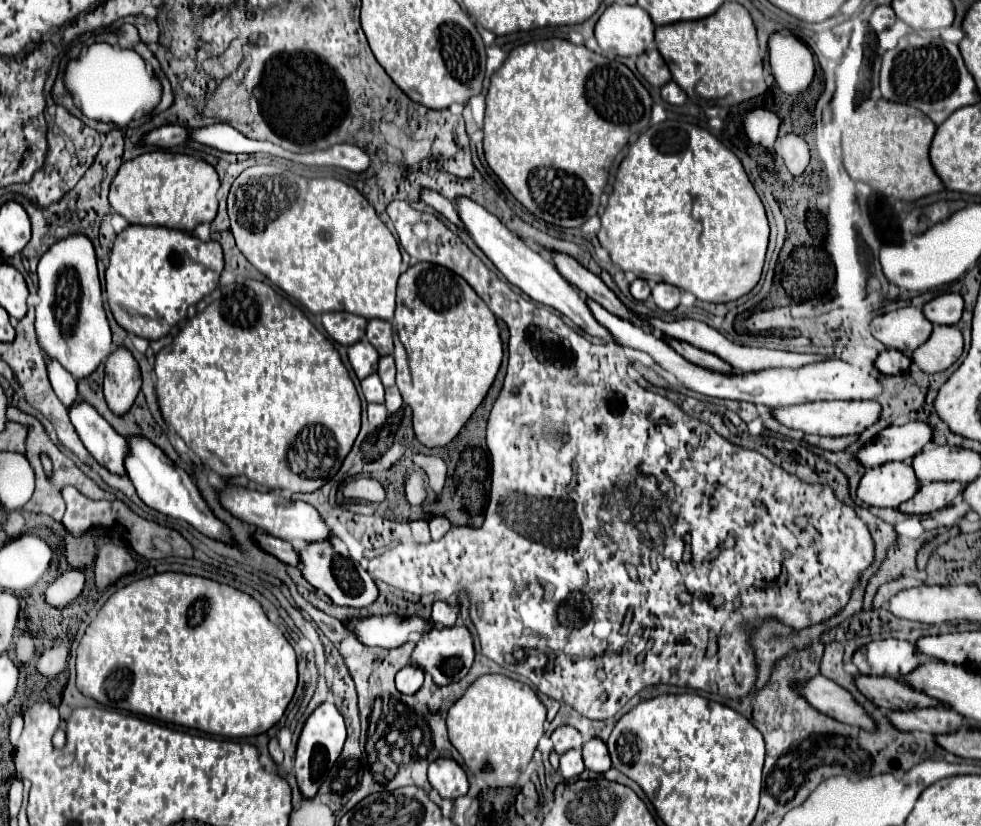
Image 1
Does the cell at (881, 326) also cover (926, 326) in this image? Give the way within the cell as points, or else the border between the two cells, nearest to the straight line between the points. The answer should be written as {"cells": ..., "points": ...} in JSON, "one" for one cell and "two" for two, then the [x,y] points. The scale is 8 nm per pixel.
{"cells":"one","points":[[904,324]]}

